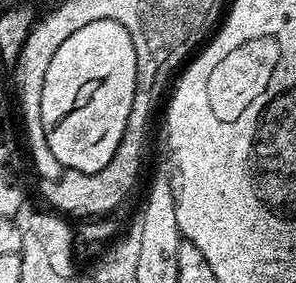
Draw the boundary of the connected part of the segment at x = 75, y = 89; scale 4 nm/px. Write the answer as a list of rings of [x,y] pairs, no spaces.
[[[116,20],[89,22],[89,26],[81,26],[81,30],[69,34],[69,38],[65,38],[65,43],[62,46],[57,46],[57,54],[53,54],[53,62],[49,62],[49,71],[45,73],[45,86],[41,90],[41,122],[45,130],[45,138],[47,139],[49,150],[53,150],[53,158],[57,158],[60,166],[64,169],[81,170],[85,174],[93,174],[97,170],[105,170],[105,166],[109,166],[109,162],[125,134],[125,126],[129,122],[129,110],[135,101],[136,82],[137,54],[133,46],[133,38],[129,34],[129,30],[125,30],[125,26],[121,26],[121,22]]]

